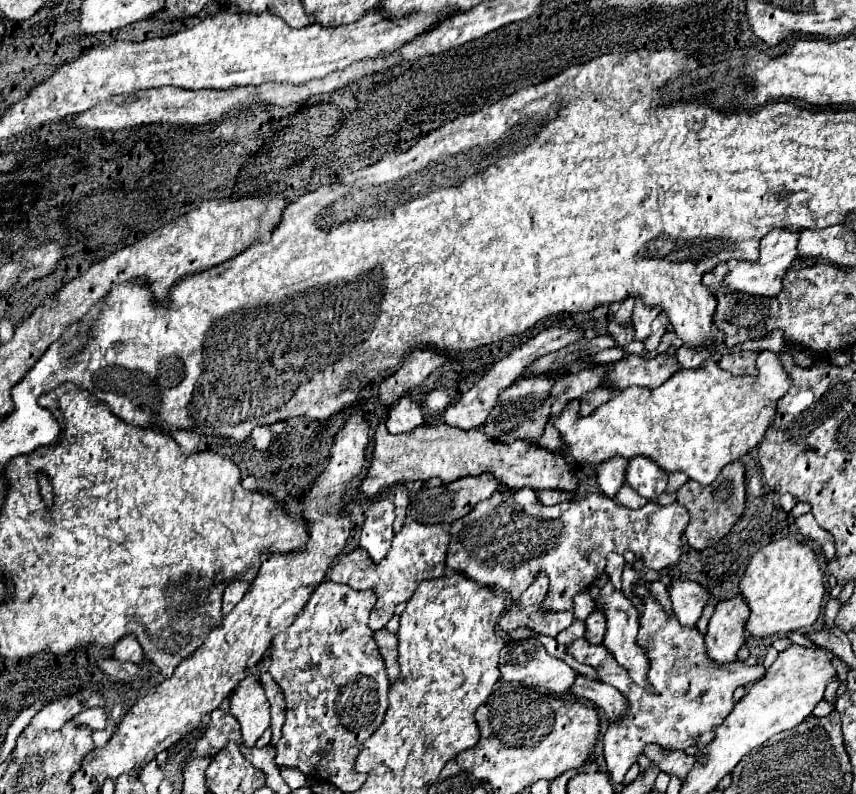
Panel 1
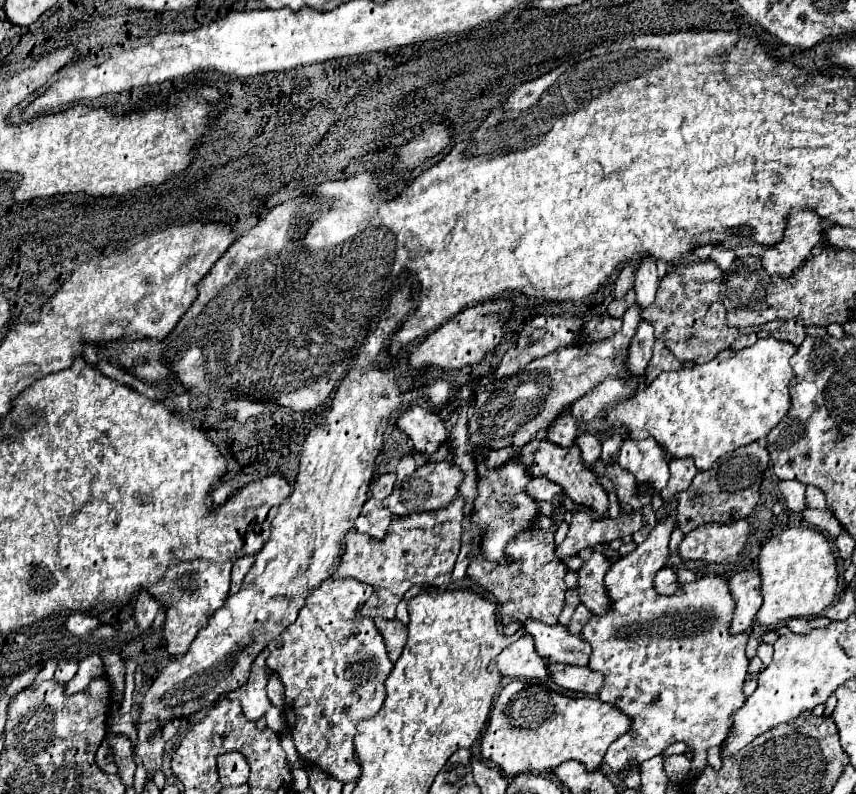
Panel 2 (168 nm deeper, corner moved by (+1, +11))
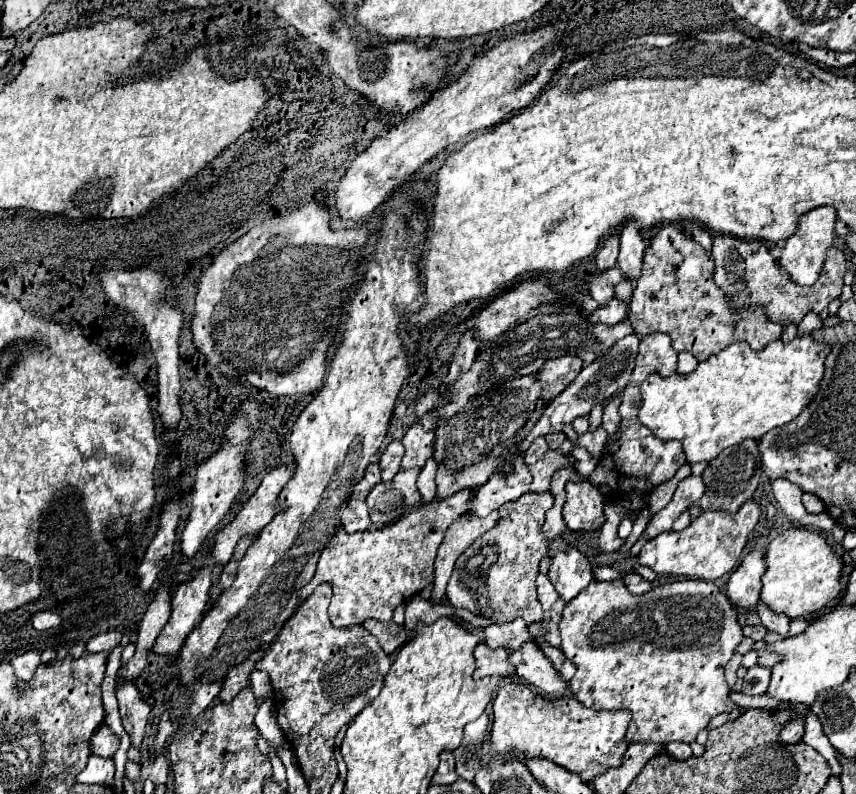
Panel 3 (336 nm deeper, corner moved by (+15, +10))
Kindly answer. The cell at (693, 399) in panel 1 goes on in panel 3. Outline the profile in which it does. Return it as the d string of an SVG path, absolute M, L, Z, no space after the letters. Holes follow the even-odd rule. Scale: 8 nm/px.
M812 334L796 336L792 342L784 344L780 340L770 342L764 350L750 350L742 342L724 348L720 354L710 356L700 362L692 374L672 374L662 378L652 374L642 384L642 410L640 422L662 440L678 440L684 446L686 460L694 462L710 462L724 448L740 444L746 438L762 438L768 430L778 428L782 424L792 422L800 412L814 400L820 390L820 382L824 376L824 360L830 354L830 346L824 342L816 342Z

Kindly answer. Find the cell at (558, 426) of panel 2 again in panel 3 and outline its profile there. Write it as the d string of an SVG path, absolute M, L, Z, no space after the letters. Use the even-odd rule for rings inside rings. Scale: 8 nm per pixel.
M538 436L538 438L530 444L530 448L524 452L526 464L528 464L528 466L530 466L530 464L534 464L534 462L536 462L536 460L540 460L548 450L550 450L550 448L548 448L548 442L544 440L544 436Z

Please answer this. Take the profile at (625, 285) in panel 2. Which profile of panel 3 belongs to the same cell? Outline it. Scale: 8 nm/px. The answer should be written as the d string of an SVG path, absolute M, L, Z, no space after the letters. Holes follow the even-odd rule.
M610 236L604 240L604 244L596 252L596 264L600 270L608 270L608 266L614 266L618 258L618 236Z

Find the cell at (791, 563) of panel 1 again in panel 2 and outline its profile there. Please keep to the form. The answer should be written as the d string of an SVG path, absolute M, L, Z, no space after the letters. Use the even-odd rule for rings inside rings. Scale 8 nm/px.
M810 527L786 529L772 537L758 555L758 573L762 579L764 603L756 613L756 621L764 627L784 625L792 617L818 617L834 601L838 587L832 547L822 533Z

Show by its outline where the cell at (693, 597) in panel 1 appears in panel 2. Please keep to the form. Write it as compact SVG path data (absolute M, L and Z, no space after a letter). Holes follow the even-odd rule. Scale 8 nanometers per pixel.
M662 567L662 569L656 573L654 589L656 589L660 595L682 595L682 585L680 585L680 581L678 581L676 569L672 569L672 567Z

